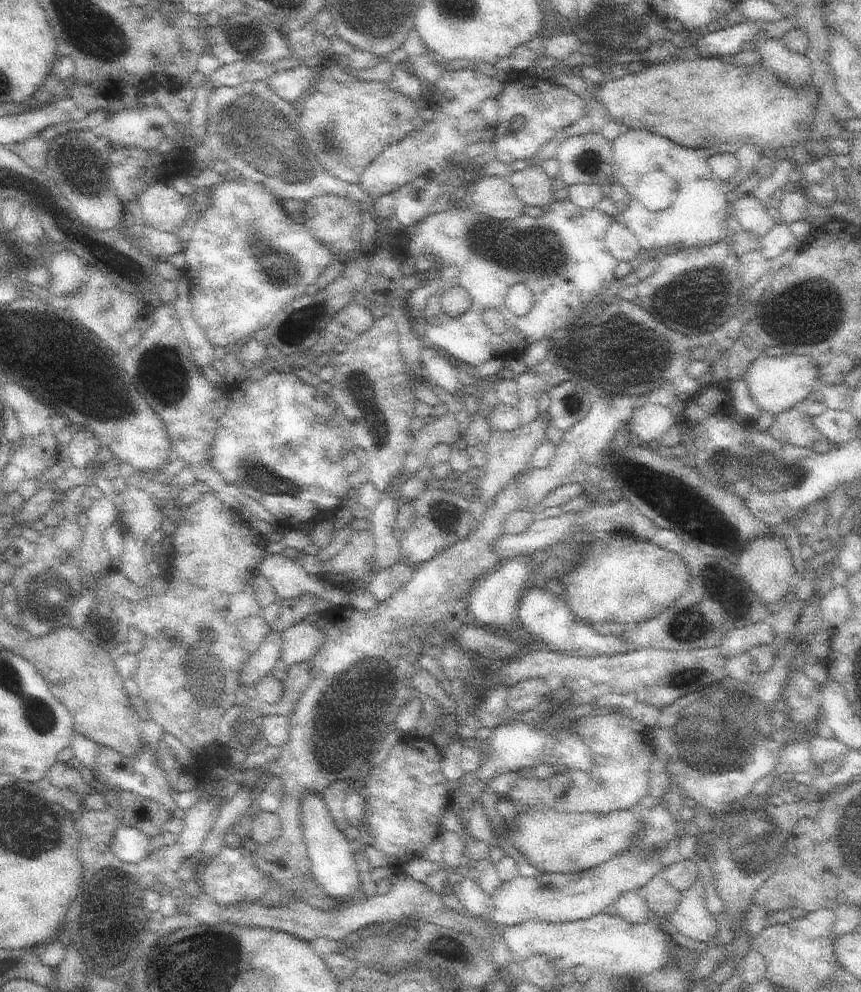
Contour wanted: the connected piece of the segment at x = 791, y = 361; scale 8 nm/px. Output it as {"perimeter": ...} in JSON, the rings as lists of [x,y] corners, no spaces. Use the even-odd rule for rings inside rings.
{"perimeter":[[[763,354],[751,364],[743,382],[747,384],[747,392],[759,404],[759,408],[777,416],[791,408],[801,408],[803,400],[815,390],[815,384],[819,382],[819,374],[821,368],[811,356],[785,354],[781,358],[769,358]]]}

